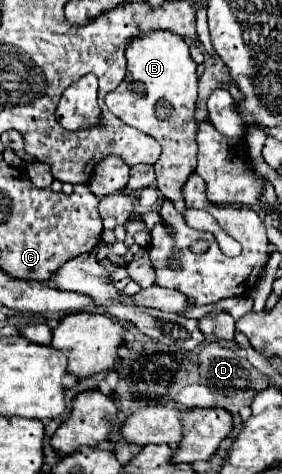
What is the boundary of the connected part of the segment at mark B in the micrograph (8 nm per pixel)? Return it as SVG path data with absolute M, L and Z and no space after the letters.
M155 30L151 34L141 34L139 38L133 38L127 44L125 58L127 58L125 80L121 82L119 88L107 94L105 104L125 124L153 136L163 146L163 152L155 164L159 192L163 194L163 198L171 200L179 210L183 210L183 186L197 166L197 142L195 142L197 124L193 120L197 100L197 78L195 78L195 62L189 54L189 44L185 42L185 38L171 34L169 30Z

